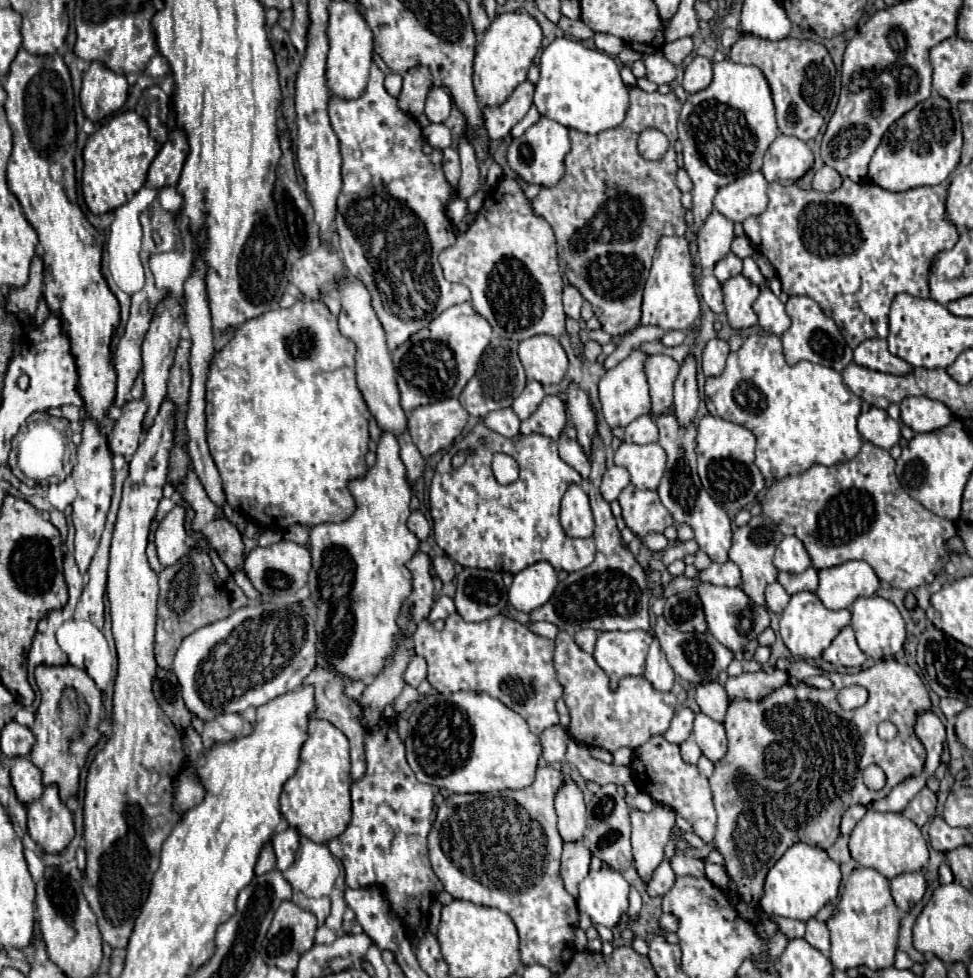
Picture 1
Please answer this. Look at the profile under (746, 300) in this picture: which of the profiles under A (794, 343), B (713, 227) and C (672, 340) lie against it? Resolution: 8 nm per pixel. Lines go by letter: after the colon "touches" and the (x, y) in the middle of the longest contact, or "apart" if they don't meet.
A: apart
B: apart
C: apart

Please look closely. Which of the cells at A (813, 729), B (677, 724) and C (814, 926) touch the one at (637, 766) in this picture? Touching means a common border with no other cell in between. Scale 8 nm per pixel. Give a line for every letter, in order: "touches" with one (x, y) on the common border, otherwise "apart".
A: touches (714, 809)
B: touches (670, 742)
C: apart

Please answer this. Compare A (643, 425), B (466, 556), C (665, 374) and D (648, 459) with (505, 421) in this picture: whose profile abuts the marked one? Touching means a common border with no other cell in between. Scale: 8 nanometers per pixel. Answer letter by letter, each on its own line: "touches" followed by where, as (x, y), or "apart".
A: apart
B: touches (497, 432)
C: apart
D: apart

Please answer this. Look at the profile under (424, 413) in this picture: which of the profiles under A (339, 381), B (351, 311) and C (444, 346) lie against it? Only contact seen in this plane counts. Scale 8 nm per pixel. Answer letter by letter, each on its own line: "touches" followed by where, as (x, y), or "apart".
A: apart
B: touches (407, 421)
C: touches (432, 402)

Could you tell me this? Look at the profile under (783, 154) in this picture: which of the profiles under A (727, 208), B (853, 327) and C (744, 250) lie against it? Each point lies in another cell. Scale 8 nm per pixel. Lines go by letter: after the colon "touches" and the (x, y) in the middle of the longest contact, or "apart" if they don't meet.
A: touches (764, 176)
B: touches (782, 184)
C: apart

